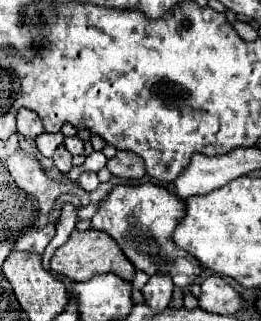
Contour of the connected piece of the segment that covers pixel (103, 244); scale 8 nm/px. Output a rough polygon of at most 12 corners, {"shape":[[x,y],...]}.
{"shape":[[74,229],[50,259],[54,273],[88,281],[136,275],[110,235]]}

